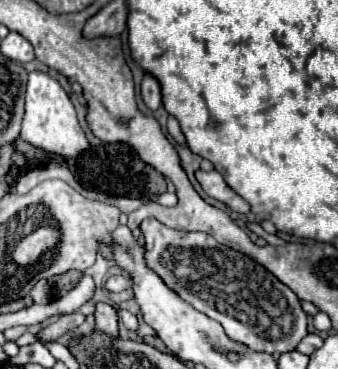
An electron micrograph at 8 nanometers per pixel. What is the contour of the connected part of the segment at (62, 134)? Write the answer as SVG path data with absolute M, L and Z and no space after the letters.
M30 72L28 76L28 90L26 90L26 114L22 122L22 134L20 138L44 152L58 154L62 158L76 158L82 152L90 148L90 142L86 140L86 134L82 126L78 124L74 104L70 102L66 90L48 76L46 72Z

